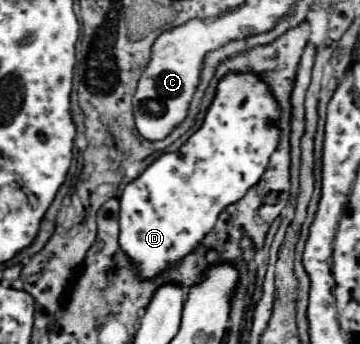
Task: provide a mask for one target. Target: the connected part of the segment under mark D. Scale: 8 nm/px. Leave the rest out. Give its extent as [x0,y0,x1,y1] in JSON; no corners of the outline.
[119,72,281,278]

